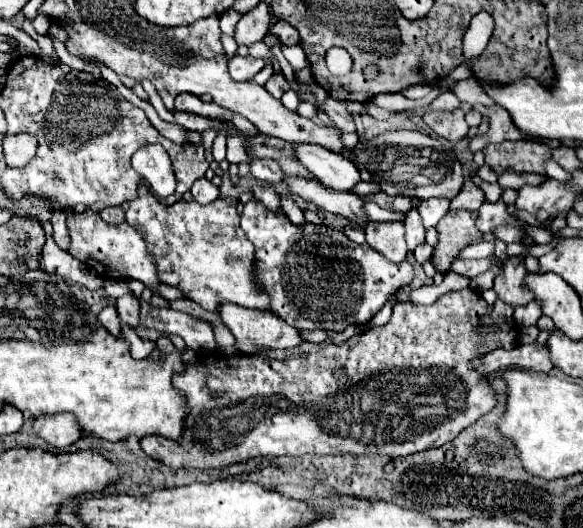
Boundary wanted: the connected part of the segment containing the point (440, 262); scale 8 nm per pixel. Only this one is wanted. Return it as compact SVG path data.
M462 210L460 214L446 214L438 224L440 242L434 248L434 266L438 272L446 272L448 266L458 258L458 252L480 240L480 232L474 226L476 212Z

